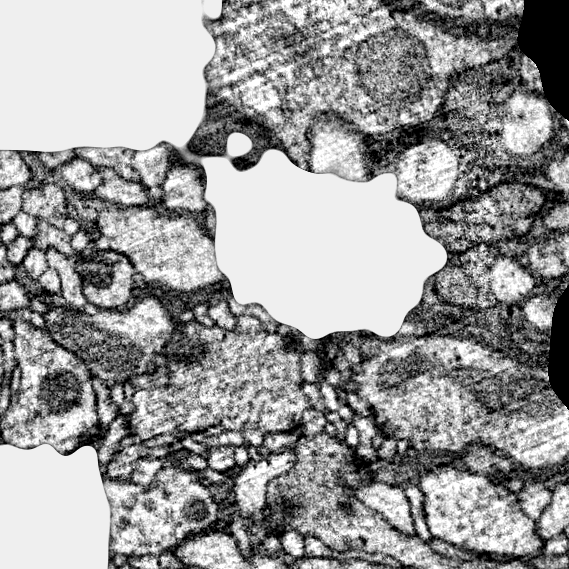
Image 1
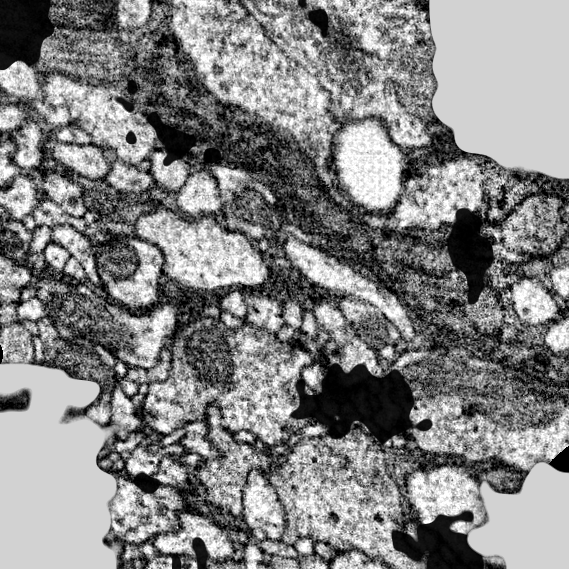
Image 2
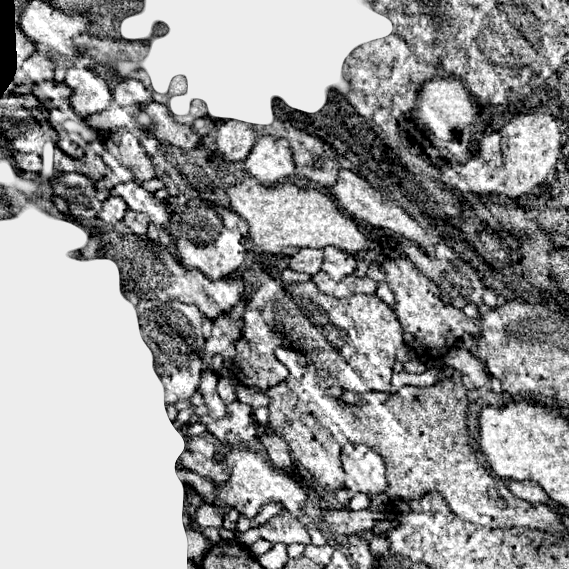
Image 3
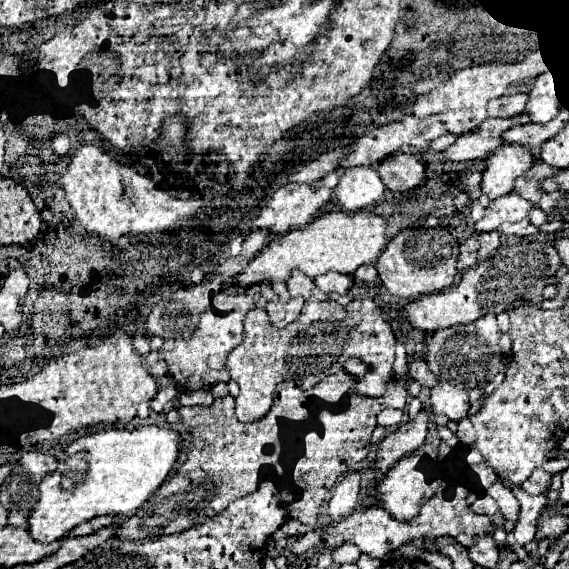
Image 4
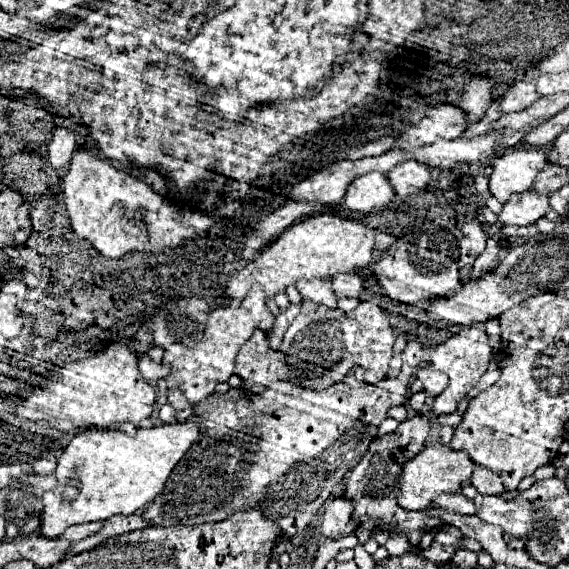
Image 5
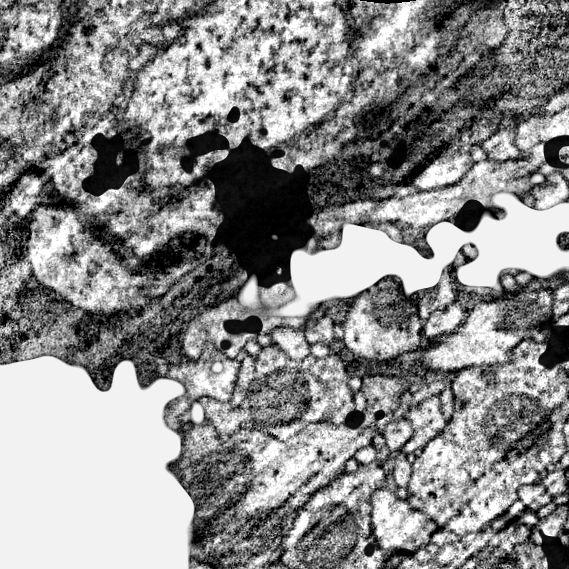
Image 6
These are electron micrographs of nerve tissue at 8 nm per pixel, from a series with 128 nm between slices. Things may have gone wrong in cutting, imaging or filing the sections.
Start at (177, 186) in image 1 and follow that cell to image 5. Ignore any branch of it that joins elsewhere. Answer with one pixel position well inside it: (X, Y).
(363, 194)

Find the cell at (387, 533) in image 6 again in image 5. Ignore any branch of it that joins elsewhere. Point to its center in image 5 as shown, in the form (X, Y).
(439, 469)

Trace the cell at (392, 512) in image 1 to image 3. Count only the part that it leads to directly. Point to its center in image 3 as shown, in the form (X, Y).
(531, 492)

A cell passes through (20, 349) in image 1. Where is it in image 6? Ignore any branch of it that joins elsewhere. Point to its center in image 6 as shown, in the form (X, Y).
(427, 420)

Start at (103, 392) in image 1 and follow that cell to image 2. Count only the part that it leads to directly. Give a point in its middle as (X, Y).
(126, 418)

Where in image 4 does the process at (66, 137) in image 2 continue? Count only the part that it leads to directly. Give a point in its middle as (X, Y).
(508, 106)

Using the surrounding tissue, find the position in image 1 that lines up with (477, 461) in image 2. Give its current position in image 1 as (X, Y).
(466, 451)

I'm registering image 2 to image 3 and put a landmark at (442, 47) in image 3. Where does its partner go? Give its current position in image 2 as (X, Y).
(369, 95)

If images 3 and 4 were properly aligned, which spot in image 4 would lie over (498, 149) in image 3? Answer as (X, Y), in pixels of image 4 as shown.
(126, 177)

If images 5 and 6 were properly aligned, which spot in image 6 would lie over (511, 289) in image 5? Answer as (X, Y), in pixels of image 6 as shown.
(472, 341)

